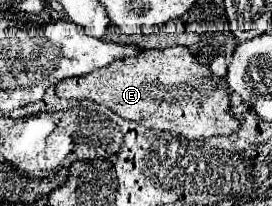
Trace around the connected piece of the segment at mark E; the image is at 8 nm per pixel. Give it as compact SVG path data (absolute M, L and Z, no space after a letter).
M186 46L146 50L136 58L118 60L82 78L62 80L56 86L56 96L94 100L122 118L136 120L148 128L176 132L192 140L228 136L240 126L238 118L230 114L226 80L214 76L208 66L198 64Z

